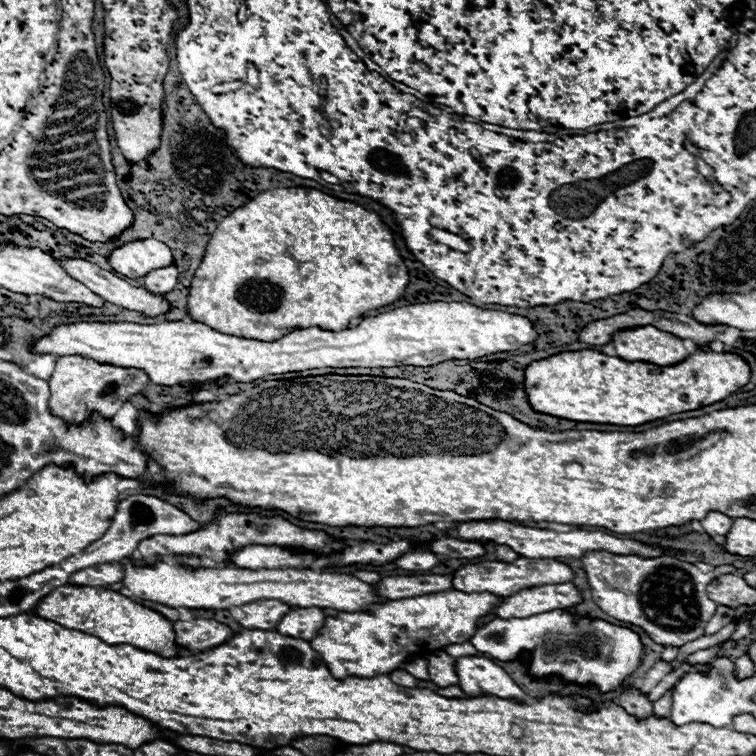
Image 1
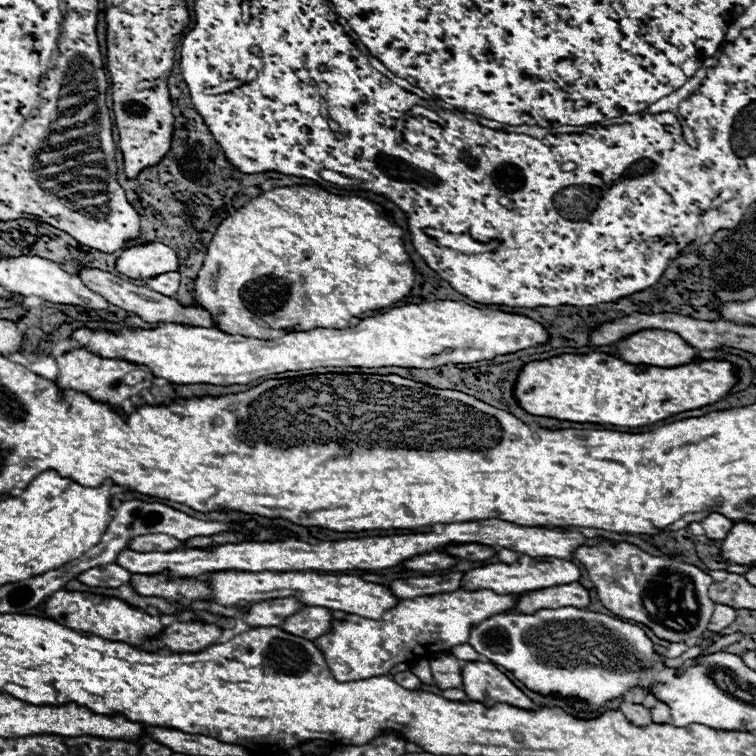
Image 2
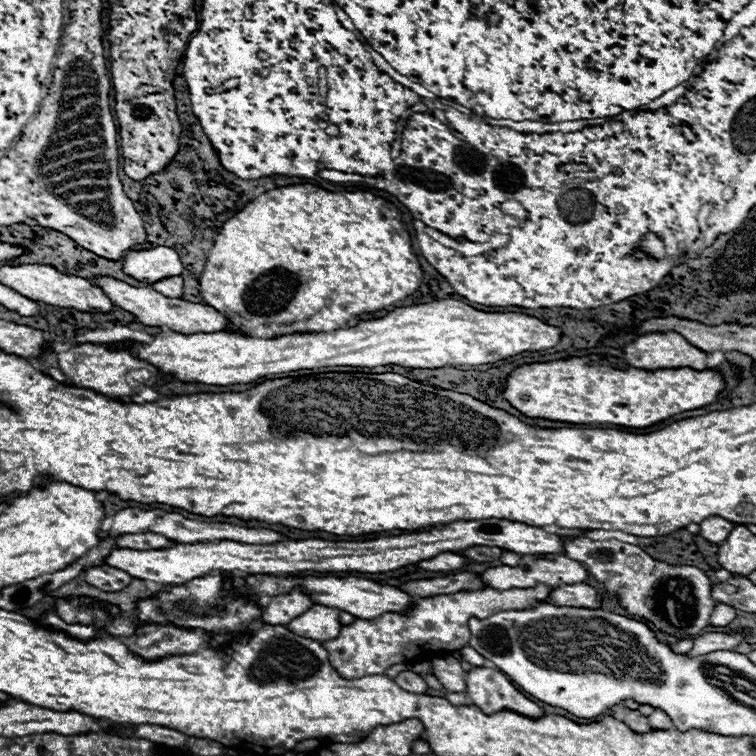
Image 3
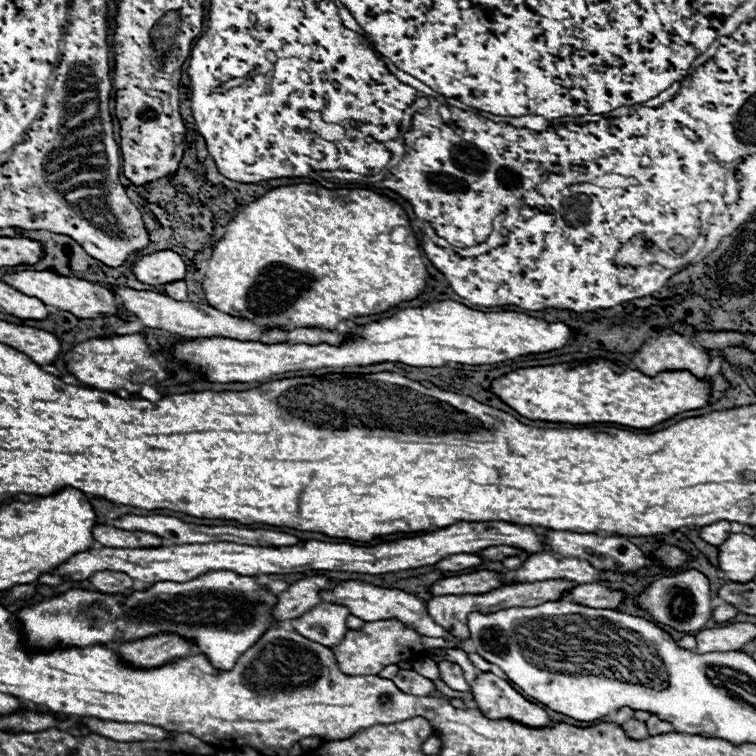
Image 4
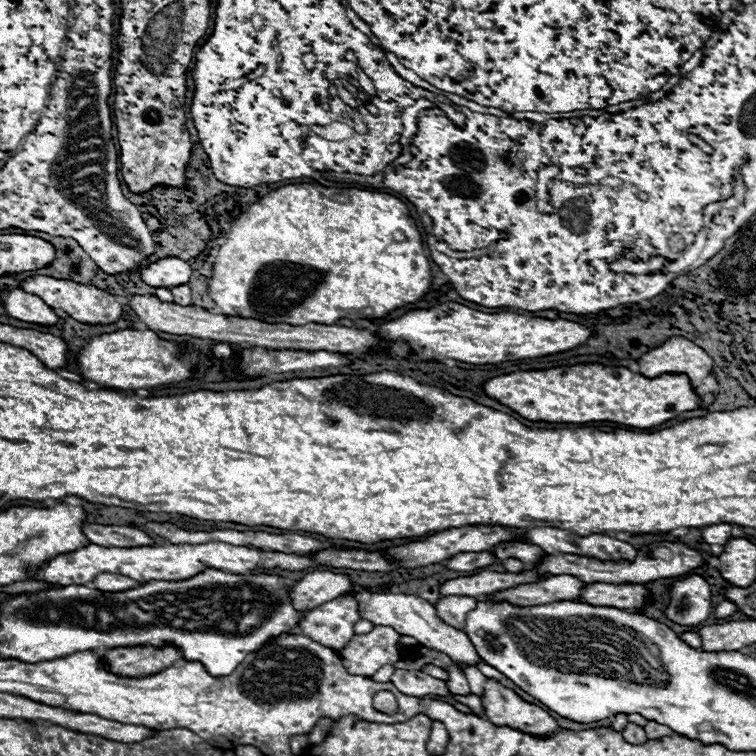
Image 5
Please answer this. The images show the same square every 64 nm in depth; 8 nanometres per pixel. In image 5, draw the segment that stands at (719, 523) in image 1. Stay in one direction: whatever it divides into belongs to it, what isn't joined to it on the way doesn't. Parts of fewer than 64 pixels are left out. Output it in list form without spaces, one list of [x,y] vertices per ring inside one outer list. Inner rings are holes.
[[[712,524],[708,528],[702,528],[702,538],[712,546],[724,546],[728,538],[732,538],[730,530],[732,530],[730,524]]]

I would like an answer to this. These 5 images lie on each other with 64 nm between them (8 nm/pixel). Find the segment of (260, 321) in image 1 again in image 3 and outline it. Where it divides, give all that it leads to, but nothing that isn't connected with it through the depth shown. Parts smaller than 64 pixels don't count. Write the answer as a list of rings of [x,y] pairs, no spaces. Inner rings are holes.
[[[296,184],[296,186],[274,188],[258,198],[254,198],[252,202],[248,202],[248,206],[244,206],[238,214],[234,214],[228,222],[224,222],[220,234],[216,236],[214,246],[210,248],[204,272],[200,274],[198,290],[200,290],[200,298],[204,300],[204,304],[222,312],[234,330],[240,330],[246,336],[256,336],[256,338],[276,338],[276,336],[284,336],[284,334],[292,334],[292,332],[318,332],[318,330],[342,328],[352,316],[358,316],[364,312],[378,312],[378,310],[392,306],[398,300],[408,298],[410,294],[414,294],[418,290],[420,280],[422,280],[422,270],[412,252],[410,234],[404,230],[400,212],[392,204],[388,204],[386,200],[382,200],[368,191],[328,192],[328,190],[312,186],[312,184]]]

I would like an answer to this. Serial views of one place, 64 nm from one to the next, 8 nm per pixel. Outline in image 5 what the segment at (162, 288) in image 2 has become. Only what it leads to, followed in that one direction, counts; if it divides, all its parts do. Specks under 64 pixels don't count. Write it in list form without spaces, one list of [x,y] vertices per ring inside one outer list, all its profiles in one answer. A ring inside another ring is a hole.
[[[186,284],[170,288],[170,292],[172,292],[176,304],[180,304],[180,306],[190,306],[192,304],[192,294],[190,294],[190,288]]]

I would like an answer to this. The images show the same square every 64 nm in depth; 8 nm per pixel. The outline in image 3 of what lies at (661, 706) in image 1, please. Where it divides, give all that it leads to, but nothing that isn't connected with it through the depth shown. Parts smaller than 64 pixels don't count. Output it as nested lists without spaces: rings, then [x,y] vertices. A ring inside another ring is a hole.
[[[656,708],[652,714],[650,714],[650,726],[652,728],[672,728],[672,720],[668,718],[668,714],[664,714],[664,710]]]

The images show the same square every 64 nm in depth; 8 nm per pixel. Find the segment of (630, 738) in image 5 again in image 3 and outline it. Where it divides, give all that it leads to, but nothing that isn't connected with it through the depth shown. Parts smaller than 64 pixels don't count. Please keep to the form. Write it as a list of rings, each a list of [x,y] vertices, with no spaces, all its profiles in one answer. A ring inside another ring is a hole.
[[[624,708],[624,724],[630,726],[632,730],[636,730],[636,732],[648,732],[648,730],[650,730],[648,718],[646,718],[644,714],[640,714],[638,710],[628,710],[628,708]]]

